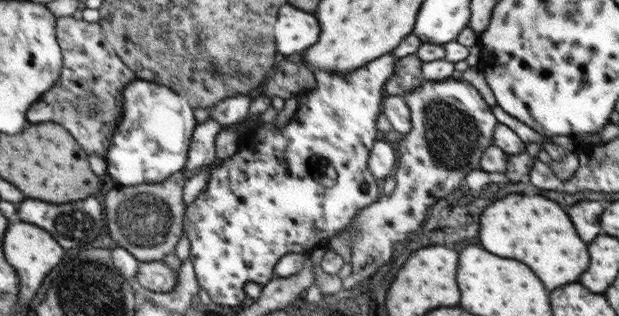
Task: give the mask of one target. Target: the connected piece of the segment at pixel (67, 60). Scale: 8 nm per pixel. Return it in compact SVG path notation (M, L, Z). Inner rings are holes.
M73 16L58 17L56 38L62 51L60 77L51 90L47 90L36 103L30 106L27 111L27 121L31 121L31 123L45 123L45 121L61 123L63 127L69 127L69 131L73 131L73 135L77 135L77 143L81 143L81 147L85 147L85 151L89 151L91 155L105 158L108 149L112 147L111 136L115 132L118 121L122 119L122 111L124 111L121 91L125 90L127 84L135 82L136 72L128 69L127 64L123 63L118 55L115 55L115 51L111 49L112 44L107 43L103 37L99 22L89 22L83 18L75 19Z

